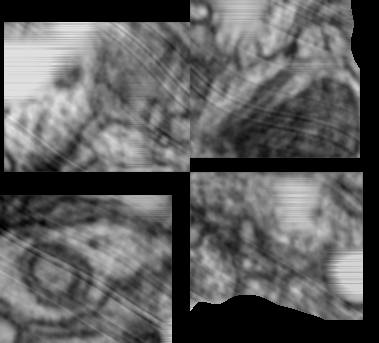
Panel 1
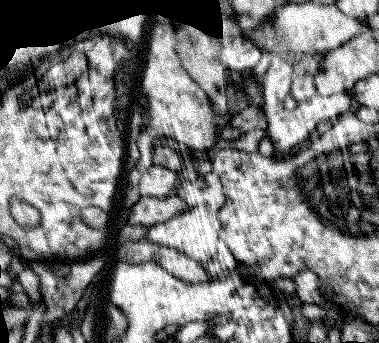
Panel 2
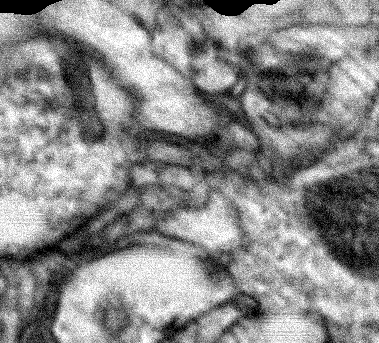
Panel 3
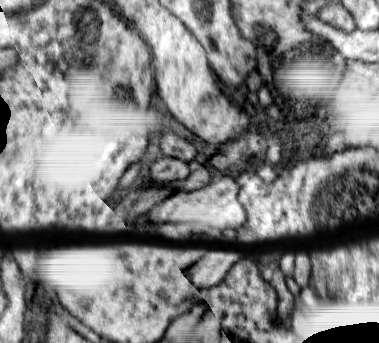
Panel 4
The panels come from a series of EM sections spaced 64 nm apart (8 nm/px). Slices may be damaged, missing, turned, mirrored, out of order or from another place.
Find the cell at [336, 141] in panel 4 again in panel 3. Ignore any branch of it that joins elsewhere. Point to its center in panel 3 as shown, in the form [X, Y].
[346, 149]

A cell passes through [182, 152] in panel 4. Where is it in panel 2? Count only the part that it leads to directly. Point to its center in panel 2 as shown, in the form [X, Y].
[166, 157]

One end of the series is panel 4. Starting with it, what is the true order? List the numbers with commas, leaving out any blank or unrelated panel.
4, 3, 2, 1

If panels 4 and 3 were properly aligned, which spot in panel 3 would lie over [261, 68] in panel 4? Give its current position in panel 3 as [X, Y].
[247, 80]

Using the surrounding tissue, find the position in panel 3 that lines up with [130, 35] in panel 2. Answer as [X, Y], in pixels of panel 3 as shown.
[70, 40]

